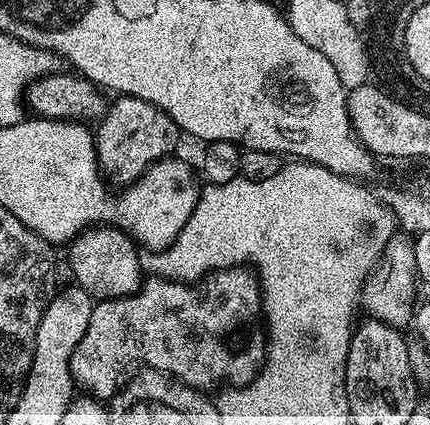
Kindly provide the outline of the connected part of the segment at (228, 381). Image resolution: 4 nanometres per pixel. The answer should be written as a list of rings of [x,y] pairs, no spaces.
[[[241,266],[238,268],[221,268],[219,272],[208,273],[202,286],[193,286],[183,280],[163,280],[160,276],[152,276],[145,279],[134,294],[93,303],[90,322],[86,326],[86,334],[82,334],[82,342],[78,342],[74,354],[68,359],[68,369],[72,371],[72,378],[77,389],[84,388],[80,390],[91,394],[101,402],[108,402],[120,391],[122,381],[125,379],[124,368],[130,367],[131,364],[140,364],[136,366],[143,366],[153,372],[163,372],[173,378],[178,378],[180,383],[186,384],[190,388],[209,390],[208,388],[214,387],[216,383],[224,384],[220,386],[243,386],[249,384],[254,377],[260,375],[260,370],[264,366],[265,355],[266,328],[262,323],[262,285],[255,271]]]

